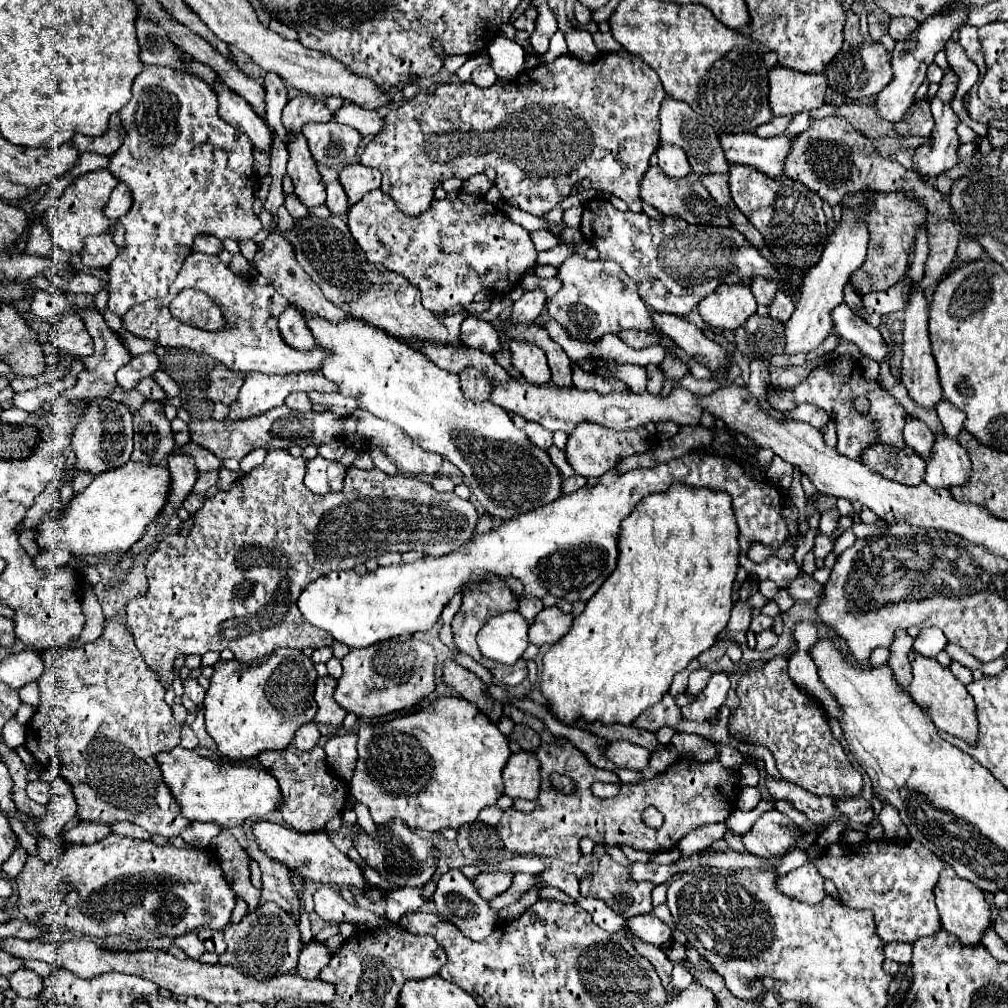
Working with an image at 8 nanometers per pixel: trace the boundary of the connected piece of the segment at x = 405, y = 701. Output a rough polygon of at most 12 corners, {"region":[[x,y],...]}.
{"region":[[398,636],[350,650],[334,700],[366,720],[438,686],[434,648]]}

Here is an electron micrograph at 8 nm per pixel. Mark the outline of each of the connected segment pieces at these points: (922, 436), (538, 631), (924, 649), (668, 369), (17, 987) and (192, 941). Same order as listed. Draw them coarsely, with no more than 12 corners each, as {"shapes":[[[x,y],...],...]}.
{"shapes":[[[906,416],[904,442],[924,460],[932,450],[932,430]],[[544,608],[530,624],[530,642],[552,646],[568,634],[572,614]],[[924,628],[914,650],[936,658],[948,640],[940,628]],[[672,356],[662,362],[664,376],[680,380],[690,372]],[[26,968],[8,978],[12,990],[36,998],[44,988],[36,972]],[[196,934],[178,936],[174,940],[186,956],[198,958],[204,954],[204,944]]]}

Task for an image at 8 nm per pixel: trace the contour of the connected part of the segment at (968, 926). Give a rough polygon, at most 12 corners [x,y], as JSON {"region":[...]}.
{"region":[[944,866],[934,886],[942,930],[978,944],[984,892]]}

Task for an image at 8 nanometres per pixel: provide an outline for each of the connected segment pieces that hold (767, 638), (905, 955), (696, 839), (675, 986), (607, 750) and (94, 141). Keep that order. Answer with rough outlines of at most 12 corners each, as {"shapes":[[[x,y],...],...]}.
{"shapes":[[[772,630],[756,634],[756,650],[768,650],[776,644]],[[892,942],[884,946],[886,958],[910,964],[912,944]],[[704,824],[678,842],[686,856],[706,850],[724,838],[724,824]],[[684,962],[674,964],[672,992],[680,994],[692,984]],[[628,740],[608,742],[604,756],[618,768],[640,772],[648,750]],[[112,118],[102,136],[76,134],[72,142],[80,152],[112,156],[122,146],[120,120]]]}

